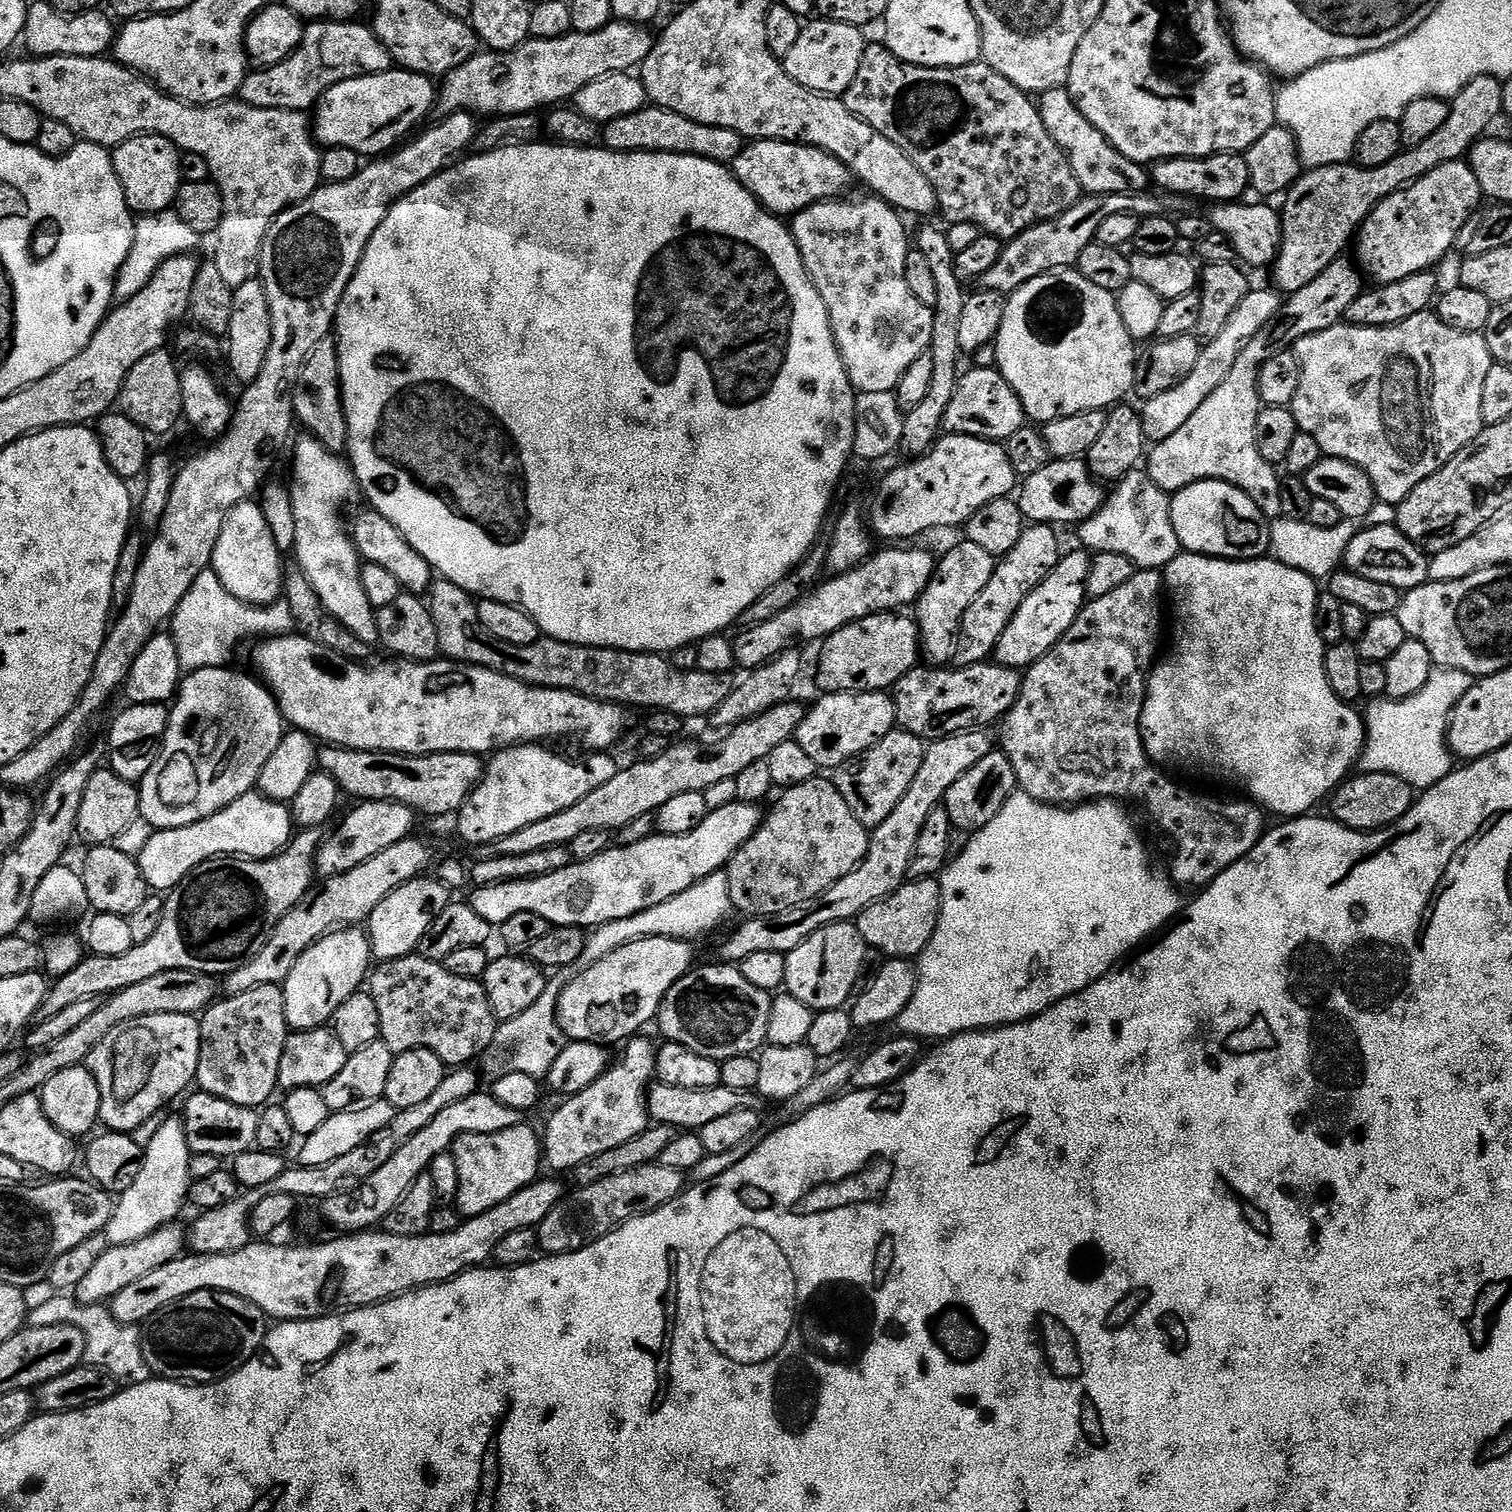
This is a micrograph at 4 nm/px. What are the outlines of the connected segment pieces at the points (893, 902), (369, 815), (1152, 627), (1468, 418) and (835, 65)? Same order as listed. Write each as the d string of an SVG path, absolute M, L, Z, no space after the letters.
M912 878L895 888L885 900L876 900L862 910L854 923L858 934L862 934L864 943L873 953L881 952L881 957L897 960L912 960L918 958L926 950L930 938L936 929L940 917L940 882L936 878Z
M366 800L355 805L356 809L340 824L340 829L333 836L329 835L316 850L315 875L320 878L346 874L346 870L354 870L354 866L362 866L362 862L370 862L382 850L390 850L398 842L409 839L413 835L412 819L414 813L405 804Z
M1138 570L1132 575L1130 582L1118 586L1118 590L1110 590L1110 594L1102 594L1089 599L1085 603L1084 609L1078 614L1074 626L1070 626L1070 630L1066 630L1066 634L1059 642L1036 664L1023 673L1018 698L1011 710L1002 717L1004 729L1000 732L1000 740L1004 743L1001 745L1006 758L1010 758L1010 766L1014 766L1019 791L1024 792L1038 802L1053 806L1079 806L1085 802L1098 800L1115 800L1117 802L1133 800L1134 803L1141 804L1144 807L1145 814L1176 843L1176 857L1172 860L1172 872L1170 871L1172 883L1181 889L1196 888L1195 890L1203 890L1212 883L1214 878L1218 878L1218 874L1222 874L1227 868L1234 866L1234 862L1238 862L1246 854L1250 854L1250 850L1254 850L1254 846L1266 831L1266 823L1264 824L1266 816L1255 803L1245 802L1243 799L1240 799L1241 801L1232 800L1229 804L1223 804L1222 801L1215 800L1212 796L1203 796L1200 792L1191 792L1188 788L1179 788L1167 776L1167 774L1169 775L1167 771L1161 770L1149 760L1148 753L1144 750L1140 739L1140 715L1144 709L1144 689L1148 673L1152 671L1154 661L1157 659L1156 643L1160 640L1160 596L1162 600L1161 573L1156 570Z
M1435 311L1414 314L1414 318L1406 318L1406 322L1398 322L1394 326L1385 328L1359 328L1341 322L1335 324L1333 328L1315 332L1313 336L1304 336L1296 341L1294 355L1297 363L1300 364L1300 381L1290 407L1296 419L1297 429L1310 434L1314 442L1318 442L1324 456L1345 460L1355 468L1362 469L1375 488L1377 501L1381 504L1402 503L1410 494L1410 490L1418 486L1418 482L1430 478L1439 468L1446 466L1446 462L1450 462L1454 454L1458 454L1466 445L1474 442L1474 438L1478 438L1478 434L1486 427L1482 418L1482 389L1484 389L1486 373L1490 371L1490 366L1494 362L1490 354L1490 346L1486 346L1484 337L1479 332L1463 332L1446 326Z
M816 18L805 23L802 34L798 34L794 50L790 50L790 54L782 58L786 74L790 74L794 82L806 86L812 92L821 92L824 96L843 97L850 82L854 82L854 74L858 74L858 66L862 66L866 39L864 40L860 32L863 31L855 24L843 24L827 18Z

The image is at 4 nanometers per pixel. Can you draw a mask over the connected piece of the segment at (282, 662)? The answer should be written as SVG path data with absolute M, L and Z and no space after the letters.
M299 634L287 636L273 636L259 641L260 645L252 652L252 660L256 663L255 671L265 688L272 693L276 703L280 705L280 712L285 721L297 732L307 732L309 736L328 746L338 748L353 748L362 752L389 752L399 756L429 756L435 752L475 752L477 754L495 754L502 748L514 748L517 744L540 744L552 742L548 740L565 740L576 748L581 748L584 754L604 754L612 748L624 736L628 728L628 716L623 707L618 704L604 704L601 700L591 700L580 696L570 690L561 688L539 688L533 684L526 684L521 680L515 680L509 676L494 672L489 668L479 668L476 664L458 664L447 658L425 660L423 662L400 662L396 664L384 664L381 668L359 668L359 663L349 662L339 656L333 656L322 646L310 642L310 638Z

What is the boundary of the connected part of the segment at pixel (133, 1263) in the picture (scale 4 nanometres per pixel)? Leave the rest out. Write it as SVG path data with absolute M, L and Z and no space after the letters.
M173 1222L151 1233L148 1237L140 1238L138 1241L130 1242L128 1245L108 1246L103 1254L94 1262L94 1266L87 1271L86 1276L82 1278L74 1289L74 1296L81 1304L101 1304L111 1301L113 1296L118 1295L130 1282L138 1282L145 1274L150 1274L153 1270L158 1270L158 1266L166 1266L166 1262L176 1259L181 1255L186 1240L186 1232L183 1227L179 1228L179 1223Z

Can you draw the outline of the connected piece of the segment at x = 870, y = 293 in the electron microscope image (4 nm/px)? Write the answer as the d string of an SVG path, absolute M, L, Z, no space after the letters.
M829 198L818 202L814 206L810 206L806 210L796 213L790 220L790 231L794 242L800 251L802 262L806 266L806 270L810 274L810 278L814 282L814 286L818 290L818 294L822 296L822 302L826 304L828 317L830 318L830 326L832 333L836 339L836 345L840 351L840 357L846 370L853 388L857 393L862 392L890 392L897 386L902 378L902 374L906 374L910 362L914 362L914 358L918 358L923 352L929 351L928 343L932 337L934 330L934 318L932 317L932 309L927 308L922 302L918 302L918 298L914 298L914 294L910 294L910 286L906 286L906 258L910 251L910 232L904 229L901 213L897 212L891 204L879 198L868 198L872 200L844 200L845 198Z

